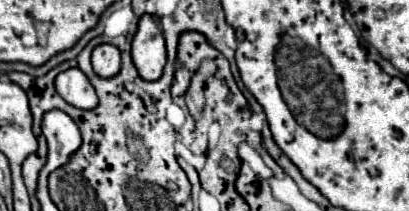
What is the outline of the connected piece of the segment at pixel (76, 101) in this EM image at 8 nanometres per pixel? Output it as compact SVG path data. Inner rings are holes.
M69 68L61 72L55 80L55 88L65 102L81 110L93 110L99 100L95 88L89 84L87 76L79 68Z

